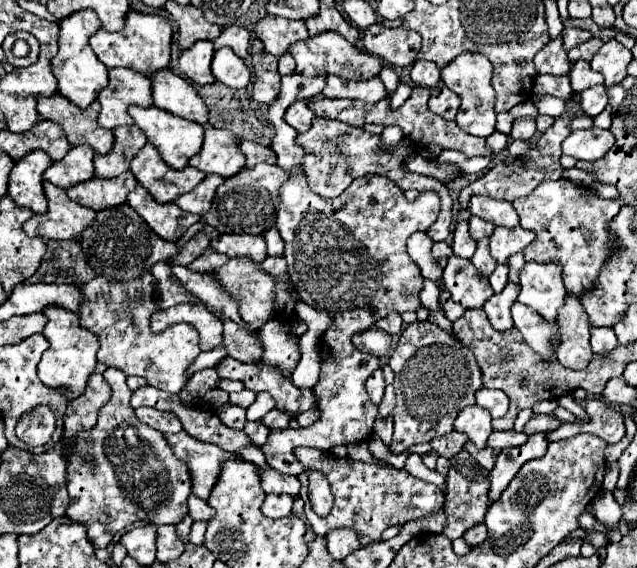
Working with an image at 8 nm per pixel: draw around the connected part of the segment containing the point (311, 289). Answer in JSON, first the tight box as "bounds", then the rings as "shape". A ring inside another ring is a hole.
{"bounds":[262,72,440,476],"shape":[[[300,72],[282,76],[280,96],[268,108],[268,118],[276,128],[272,150],[278,156],[278,166],[290,170],[288,180],[280,186],[280,208],[276,216],[276,228],[286,244],[284,258],[288,262],[288,276],[304,302],[320,312],[326,310],[332,318],[332,326],[320,338],[322,372],[314,386],[320,418],[308,428],[272,430],[262,450],[274,470],[292,476],[300,474],[294,448],[310,446],[332,450],[334,446],[364,442],[372,436],[378,408],[370,402],[364,384],[374,370],[380,368],[380,360],[360,352],[352,344],[352,336],[354,332],[366,332],[378,318],[390,312],[418,310],[422,274],[406,252],[406,240],[412,232],[426,232],[436,222],[440,210],[438,194],[420,192],[414,202],[408,202],[404,192],[380,174],[360,176],[360,180],[354,180],[336,200],[324,200],[308,188],[302,170],[304,148],[296,144],[298,132],[284,122],[284,112],[296,100],[308,100],[312,94],[320,94],[326,78],[328,76],[300,76]]]}

